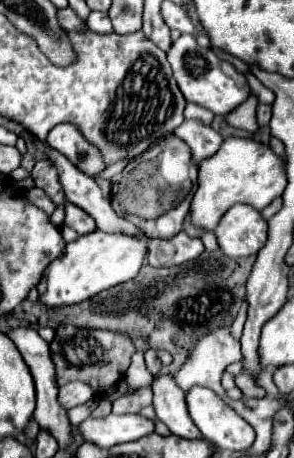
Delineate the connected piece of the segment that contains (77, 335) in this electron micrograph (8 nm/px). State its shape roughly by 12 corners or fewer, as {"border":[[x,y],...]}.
{"border":[[61,325],[51,343],[57,385],[105,393],[125,375],[133,343]]}

